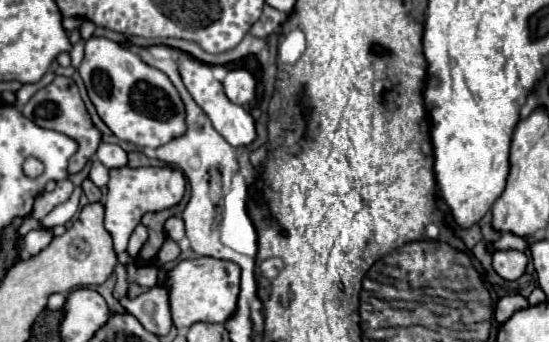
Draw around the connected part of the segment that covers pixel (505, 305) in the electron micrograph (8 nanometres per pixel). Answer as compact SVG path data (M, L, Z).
M521 295L503 297L503 299L499 299L499 303L495 307L495 321L503 323L503 321L507 321L507 317L511 317L511 313L515 313L519 309L527 309L527 307L529 307L529 303Z

